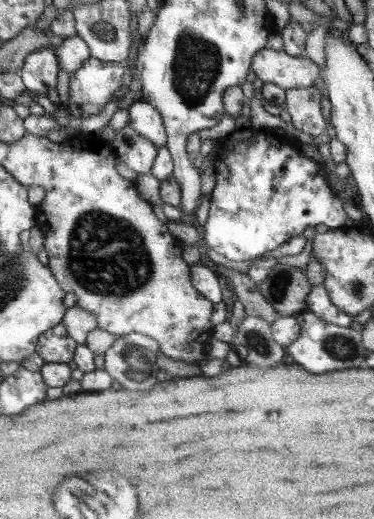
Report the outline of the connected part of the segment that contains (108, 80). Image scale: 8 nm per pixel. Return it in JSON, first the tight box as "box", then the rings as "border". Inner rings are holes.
{"box":[69,57,123,118],"border":[[[90,57],[69,77],[69,118],[89,118],[99,114],[113,94],[123,87],[121,63],[101,62]]]}

